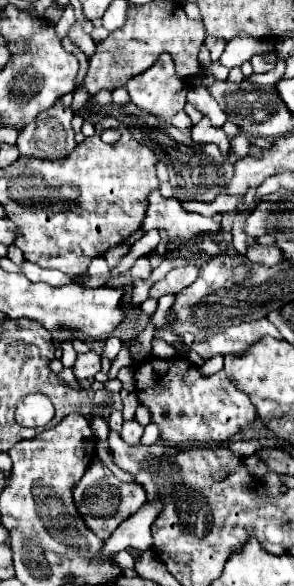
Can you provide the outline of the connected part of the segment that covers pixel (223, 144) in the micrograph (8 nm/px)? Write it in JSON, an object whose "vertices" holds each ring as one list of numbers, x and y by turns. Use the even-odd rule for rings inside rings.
{"vertices":[[202,117,202,121,198,125,192,127,192,139,194,143,216,143,220,147,220,151,224,153,224,157,228,157,228,137,224,133,222,127,214,127,210,123,210,119]]}

